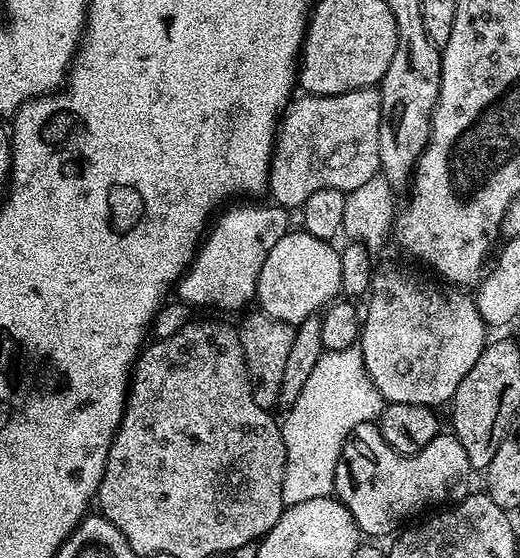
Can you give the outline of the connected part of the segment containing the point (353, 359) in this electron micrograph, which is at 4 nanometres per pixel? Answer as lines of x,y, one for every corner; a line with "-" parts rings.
361,348
326,351
316,363
308,383
294,405
289,406
286,421
281,422
286,470
282,488
283,506
320,499
334,493
334,476
341,451
358,424
368,421
362,405
381,406
383,399
364,367

